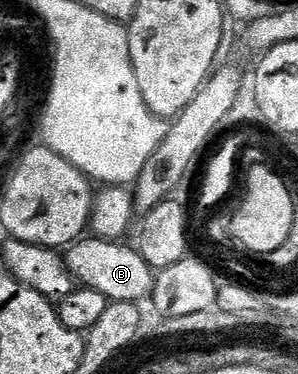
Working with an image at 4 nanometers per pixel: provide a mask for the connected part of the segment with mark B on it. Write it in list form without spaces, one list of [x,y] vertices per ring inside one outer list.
[[[83,237],[65,248],[64,258],[66,267],[82,287],[91,287],[104,293],[104,297],[111,303],[140,303],[153,294],[156,276],[153,268],[148,266],[135,248],[128,248],[124,243],[113,239]]]

